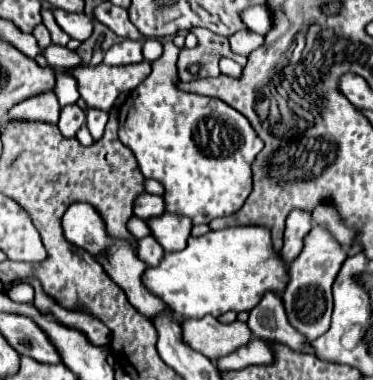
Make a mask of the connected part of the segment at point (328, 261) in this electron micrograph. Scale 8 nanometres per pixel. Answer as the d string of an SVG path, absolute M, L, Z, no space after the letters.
M315 225L307 237L303 251L295 257L295 261L289 265L289 285L281 293L281 301L285 305L289 323L309 337L309 341L317 339L321 333L329 329L331 323L331 311L333 311L333 295L331 295L331 285L347 259L347 251L335 237L327 231L325 225Z

